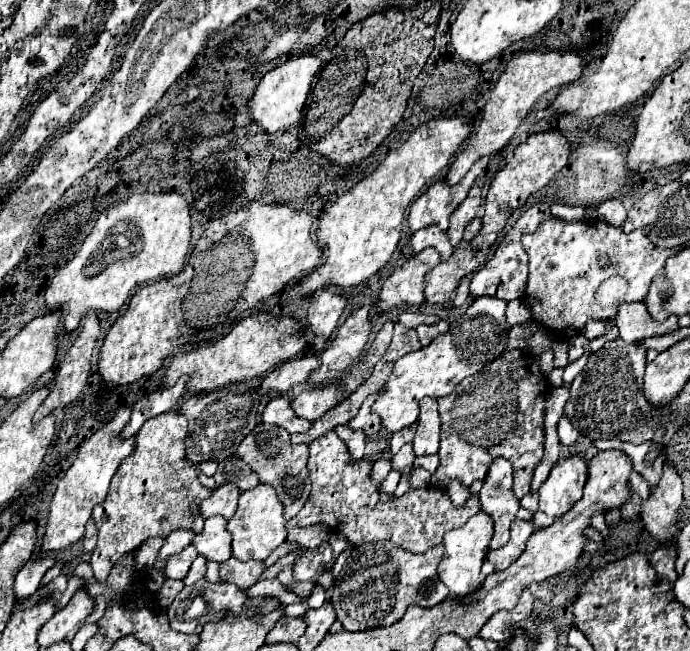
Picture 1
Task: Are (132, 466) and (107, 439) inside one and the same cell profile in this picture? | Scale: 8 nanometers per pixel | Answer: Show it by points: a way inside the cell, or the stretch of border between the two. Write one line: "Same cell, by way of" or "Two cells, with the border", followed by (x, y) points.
Two cells, with the border (91, 519), (93, 509), (98, 504), (102, 504), (106, 499), (112, 478), (120, 469), (122, 462), (136, 450), (136, 439)

